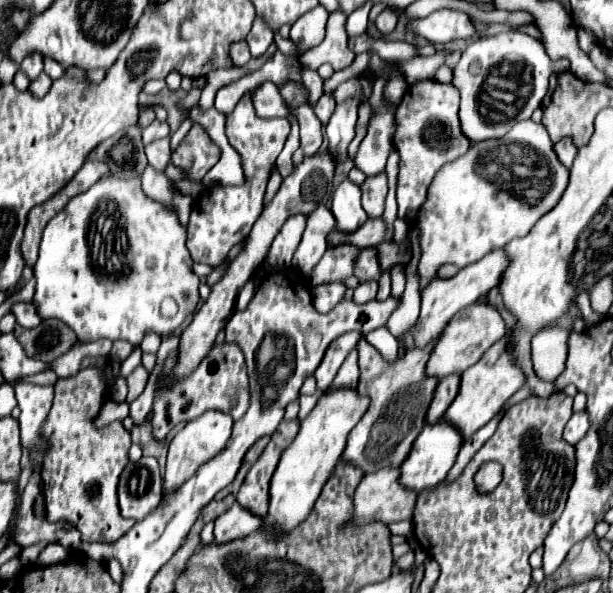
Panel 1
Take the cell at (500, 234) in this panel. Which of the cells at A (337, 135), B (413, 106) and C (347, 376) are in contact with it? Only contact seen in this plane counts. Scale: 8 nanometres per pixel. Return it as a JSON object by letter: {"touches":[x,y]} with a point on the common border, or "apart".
{"A":"apart","B":{"touches":[435,174]},"C":"apart"}

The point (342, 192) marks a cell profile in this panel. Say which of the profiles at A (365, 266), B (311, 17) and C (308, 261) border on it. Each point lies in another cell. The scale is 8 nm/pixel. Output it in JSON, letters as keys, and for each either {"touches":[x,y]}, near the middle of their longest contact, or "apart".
{"A":"apart","B":"apart","C":{"touches":[334,218]}}

